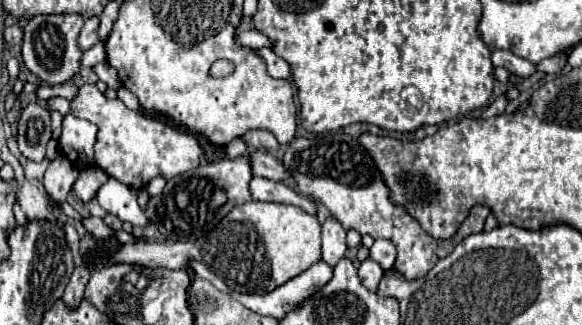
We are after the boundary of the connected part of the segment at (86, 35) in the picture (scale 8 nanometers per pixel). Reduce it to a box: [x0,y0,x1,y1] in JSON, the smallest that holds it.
[79,16,99,50]

